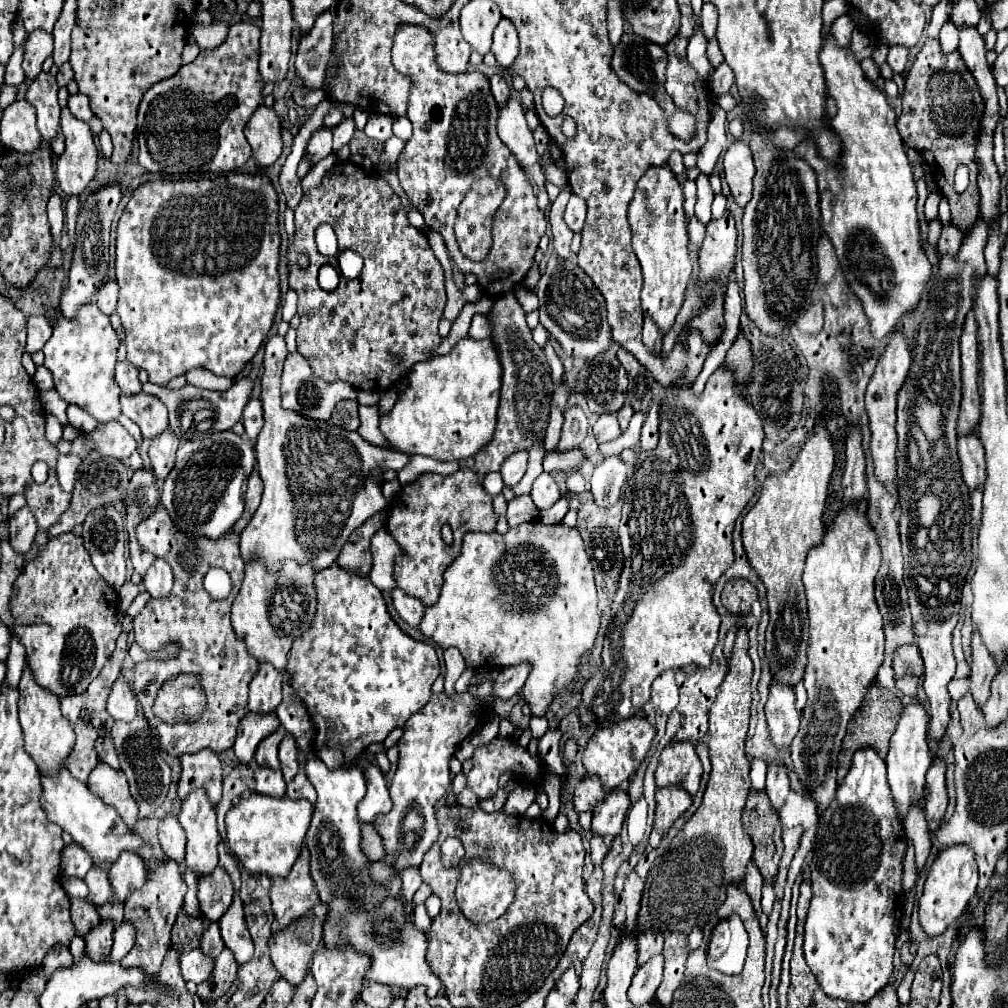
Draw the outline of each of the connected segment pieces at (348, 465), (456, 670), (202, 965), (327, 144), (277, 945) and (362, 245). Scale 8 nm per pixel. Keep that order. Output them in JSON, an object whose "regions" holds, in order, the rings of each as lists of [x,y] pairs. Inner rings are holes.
{"regions":[[[[272,336],[266,342],[264,354],[264,374],[260,380],[262,386],[262,408],[264,408],[264,426],[256,438],[256,468],[264,482],[262,502],[252,516],[250,524],[240,536],[240,554],[244,562],[262,560],[270,574],[280,572],[286,560],[296,564],[306,562],[314,570],[328,568],[338,558],[340,550],[348,542],[348,536],[354,528],[358,528],[368,516],[382,510],[382,474],[386,470],[400,471],[408,462],[410,456],[398,450],[388,450],[380,446],[372,446],[366,442],[358,432],[350,432],[344,428],[334,426],[332,422],[320,420],[306,420],[306,416],[298,416],[298,412],[284,410],[280,406],[280,372],[286,360],[286,344],[282,336]]],[[[448,648],[444,652],[444,664],[446,664],[446,682],[444,682],[444,690],[448,696],[454,696],[456,690],[454,690],[454,684],[458,680],[458,676],[462,674],[464,670],[464,660],[460,656],[460,652],[456,648]]],[[[192,950],[180,956],[180,970],[186,982],[198,986],[204,984],[204,980],[210,980],[210,972],[214,970],[214,960],[210,956],[204,956],[200,950]]],[[[322,128],[322,130],[318,130],[318,132],[312,134],[304,158],[308,160],[310,168],[314,168],[330,152],[332,152],[332,130],[330,128]]],[[[322,904],[314,906],[312,912],[308,916],[304,916],[306,922],[296,920],[284,932],[274,932],[272,938],[270,938],[270,960],[276,968],[276,972],[280,974],[280,978],[284,978],[292,986],[302,984],[302,980],[306,978],[308,964],[310,964],[312,954],[316,952],[316,948],[320,944],[320,938],[322,938],[322,928],[324,928],[322,920],[324,920],[324,916],[326,916],[326,908]]],[[[338,160],[336,166],[330,170],[330,174],[326,174],[324,182],[320,188],[314,188],[310,192],[306,192],[298,204],[298,208],[294,210],[294,220],[296,220],[296,238],[294,238],[294,244],[292,244],[292,250],[290,250],[290,268],[292,268],[292,274],[290,274],[290,288],[294,288],[298,292],[298,314],[300,314],[300,326],[298,326],[298,336],[296,336],[296,344],[298,344],[298,352],[302,356],[306,356],[310,360],[310,366],[312,366],[312,372],[326,380],[326,382],[336,382],[336,380],[342,380],[342,382],[348,382],[352,384],[354,388],[358,390],[372,390],[372,392],[382,392],[386,388],[390,388],[394,382],[398,382],[400,376],[406,376],[412,366],[420,360],[428,360],[430,358],[430,352],[434,348],[438,348],[438,344],[442,342],[440,334],[438,334],[438,322],[444,314],[444,306],[446,306],[446,286],[444,286],[444,270],[442,270],[442,264],[438,262],[438,258],[434,256],[434,252],[430,250],[430,244],[426,240],[426,236],[416,230],[414,226],[408,224],[406,220],[406,208],[402,204],[402,200],[392,192],[390,184],[378,176],[378,174],[372,174],[372,172],[364,172],[360,166],[356,164],[350,164],[350,160]],[[318,224],[330,224],[338,236],[338,250],[344,252],[344,250],[356,250],[362,258],[364,258],[364,268],[360,272],[358,278],[350,280],[350,278],[344,278],[340,274],[340,284],[336,290],[332,292],[326,292],[318,286],[318,270],[322,266],[322,254],[316,250],[316,242],[314,242],[314,228]],[[300,254],[306,254],[308,256],[308,266],[306,268],[300,268],[294,260],[296,256]]]]}

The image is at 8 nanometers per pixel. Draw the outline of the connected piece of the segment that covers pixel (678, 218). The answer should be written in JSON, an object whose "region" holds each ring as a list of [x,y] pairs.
{"region":[[[650,166],[638,180],[634,200],[630,204],[628,222],[632,228],[632,246],[642,264],[644,288],[642,310],[652,316],[658,330],[666,336],[684,302],[692,262],[688,254],[688,218],[682,210],[682,186],[666,166]]]}

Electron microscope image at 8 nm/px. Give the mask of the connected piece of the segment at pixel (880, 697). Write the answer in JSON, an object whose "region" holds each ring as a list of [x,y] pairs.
{"region":[[[876,684],[870,686],[870,692],[866,694],[866,700],[864,700],[864,706],[862,710],[850,720],[848,724],[848,732],[844,736],[844,744],[842,744],[842,750],[840,750],[840,756],[838,756],[838,782],[844,780],[846,772],[850,770],[850,764],[852,764],[852,756],[858,748],[874,748],[878,754],[882,754],[882,760],[886,758],[886,752],[888,752],[888,742],[890,742],[890,736],[894,734],[894,728],[902,716],[902,700],[900,696],[888,692],[888,690],[882,690],[878,688]]]}

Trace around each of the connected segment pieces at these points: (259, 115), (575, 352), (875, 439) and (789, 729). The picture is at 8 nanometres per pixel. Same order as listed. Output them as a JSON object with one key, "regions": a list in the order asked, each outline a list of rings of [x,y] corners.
{"regions":[[[[258,106],[244,128],[246,140],[252,146],[252,158],[258,168],[272,166],[282,152],[280,118],[272,108]]],[[[552,256],[548,260],[546,272],[534,288],[520,284],[522,288],[534,292],[540,300],[538,314],[540,324],[560,342],[562,350],[572,358],[592,360],[594,356],[606,352],[612,342],[612,332],[606,322],[606,302],[594,282],[578,268],[576,260],[560,260]]],[[[894,334],[888,342],[886,352],[880,356],[878,366],[874,370],[874,376],[868,384],[866,390],[866,412],[870,418],[870,430],[872,430],[872,438],[870,438],[870,454],[874,460],[874,476],[878,478],[880,484],[884,486],[892,486],[888,488],[890,494],[894,494],[898,490],[898,460],[896,460],[896,452],[898,452],[898,434],[896,434],[896,406],[898,406],[898,392],[902,390],[902,384],[906,382],[908,370],[910,370],[910,350],[904,342],[904,338],[900,334]]],[[[770,684],[770,696],[766,702],[766,722],[770,740],[776,748],[790,748],[794,736],[798,734],[800,714],[794,708],[796,696],[790,686]]]]}

